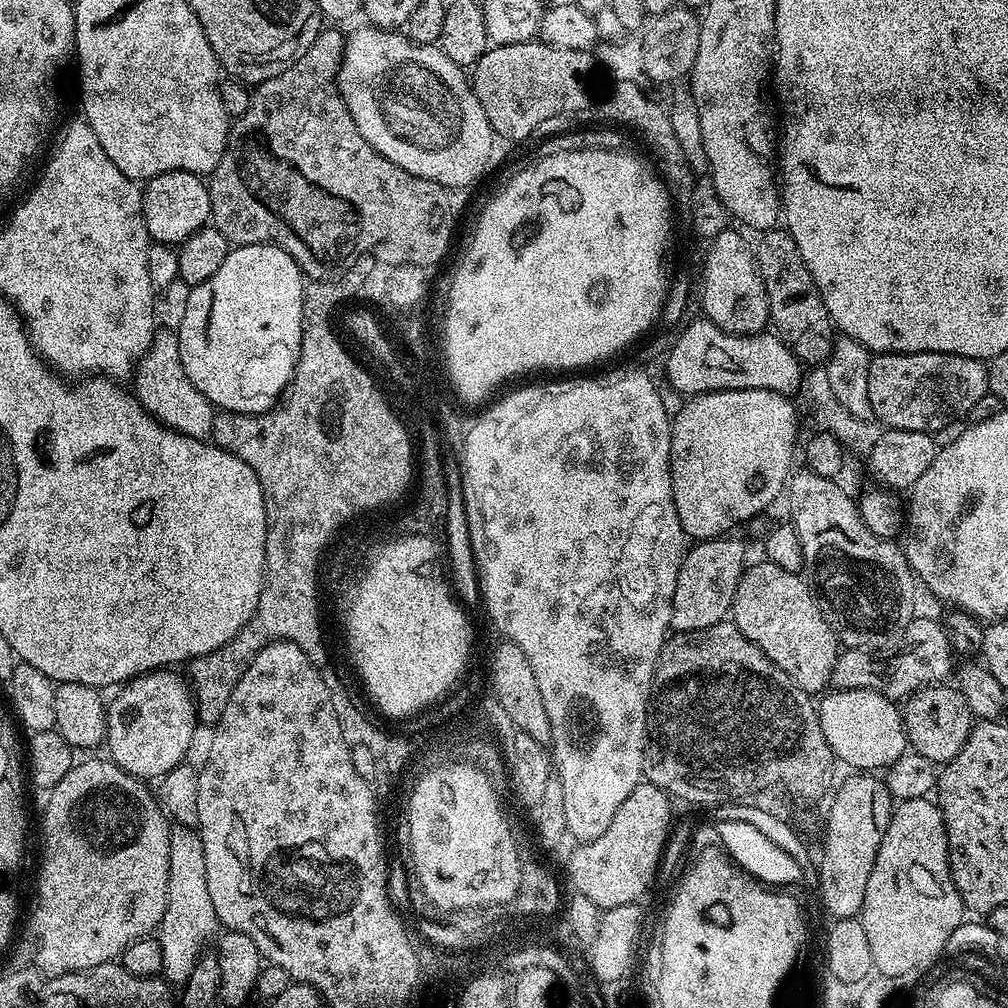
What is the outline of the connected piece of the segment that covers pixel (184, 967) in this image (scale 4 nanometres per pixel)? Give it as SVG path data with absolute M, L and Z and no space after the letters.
M173 825L171 856L168 863L167 904L156 937L162 946L163 979L170 984L187 983L199 964L206 942L218 928L213 902L206 887L205 852L201 848L199 833L189 825Z

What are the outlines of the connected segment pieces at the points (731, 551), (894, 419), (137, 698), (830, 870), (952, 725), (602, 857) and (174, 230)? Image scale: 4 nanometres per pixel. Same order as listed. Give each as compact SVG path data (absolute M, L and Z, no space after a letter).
M731 536L699 541L685 553L675 580L671 604L671 629L677 633L700 632L723 623L731 611L733 596L746 567L746 548Z
M882 352L870 362L870 406L872 416L889 429L933 434L948 422L967 417L978 398L989 395L988 370L983 360L949 352Z
M176 670L145 672L127 681L107 705L107 755L123 772L145 782L162 778L174 766L185 763L192 739L198 729L198 717L190 684Z
M852 774L852 777L841 786L836 792L836 797L832 800L832 805L828 808L828 821L824 824L824 853L820 856L820 900L824 903L823 911L830 915L843 917L845 920L850 920L859 917L860 907L866 898L866 881L870 879L870 870L874 870L874 858L878 854L878 846L880 845L880 837L882 835L882 820L876 817L876 808L891 809L894 804L894 799L891 793L888 792L887 786L883 779L875 780L875 775L872 774Z
M944 687L921 688L902 704L904 733L908 735L911 751L922 755L935 766L949 764L954 759L958 750L962 750L962 746L968 741L974 723L970 706L959 687Z
M641 782L618 806L618 814L610 818L610 826L598 834L598 838L584 842L576 857L570 862L572 868L572 884L576 887L575 895L580 898L589 899L597 909L607 910L614 906L626 906L628 903L637 901L637 893L645 886L653 887L654 878L658 876L658 869L661 865L661 856L664 854L664 847L668 841L670 829L673 827L672 804L667 792L663 788L654 786L647 782Z
M163 172L147 181L142 191L144 221L149 237L157 244L179 246L209 223L212 203L208 184L192 172Z

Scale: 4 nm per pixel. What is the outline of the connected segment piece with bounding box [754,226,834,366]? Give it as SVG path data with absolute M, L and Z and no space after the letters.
M783 227L769 228L761 236L764 237L760 241L755 241L754 251L760 277L766 286L770 320L774 325L775 335L800 359L801 365L823 365L832 354L834 339L834 325L828 311L823 306L817 307L816 320L804 320L803 306L792 301L792 296L802 295L804 287L809 287L810 284L808 271L802 262L802 254L798 254L794 238Z

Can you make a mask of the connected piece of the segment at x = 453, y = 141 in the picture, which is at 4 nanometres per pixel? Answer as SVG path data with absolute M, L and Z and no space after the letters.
M365 27L345 39L340 68L336 72L336 88L362 138L366 138L378 154L390 158L394 166L402 166L402 170L418 178L432 176L448 184L464 184L465 181L473 183L473 177L483 177L485 170L474 170L472 166L474 152L470 152L470 148L494 148L494 133L465 69L450 62L438 46L415 44L396 30Z

